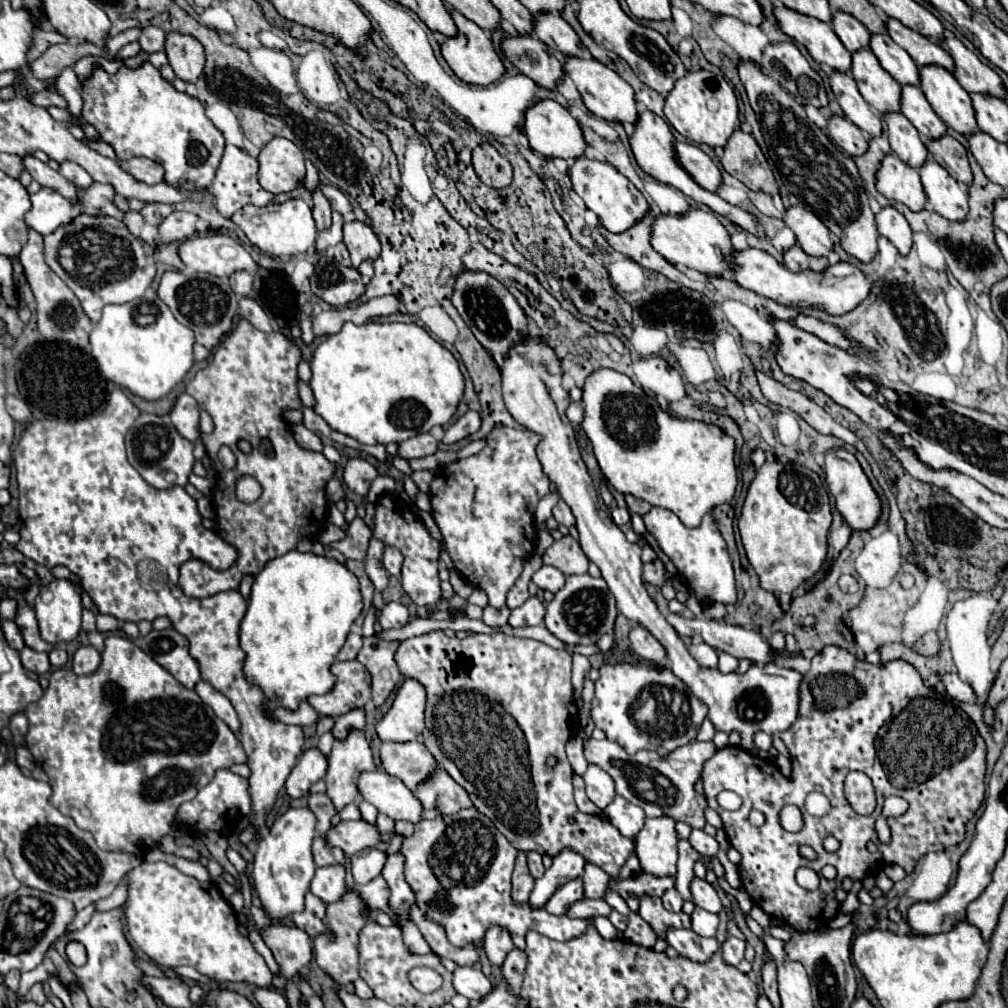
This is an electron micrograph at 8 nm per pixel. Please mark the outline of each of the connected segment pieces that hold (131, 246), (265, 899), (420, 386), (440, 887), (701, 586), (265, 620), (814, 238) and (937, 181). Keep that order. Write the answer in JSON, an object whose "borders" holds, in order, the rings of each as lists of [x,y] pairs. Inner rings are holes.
{"borders":[[[[77,216],[69,224],[59,226],[53,234],[45,236],[45,262],[47,266],[75,292],[83,312],[93,324],[99,322],[101,310],[107,304],[125,304],[141,298],[155,278],[155,250],[151,244],[127,234],[121,228],[105,230],[103,220],[93,216]]],[[[289,808],[275,820],[265,838],[257,844],[253,860],[253,886],[265,914],[271,920],[289,918],[293,912],[305,908],[303,900],[309,892],[309,882],[315,874],[315,862],[311,858],[311,842],[315,838],[315,816],[309,808]]],[[[367,322],[361,326],[345,324],[339,334],[327,336],[311,360],[309,386],[315,396],[313,412],[319,414],[331,430],[351,436],[359,444],[403,442],[411,436],[429,432],[433,426],[445,426],[463,398],[463,374],[453,354],[433,340],[425,328],[401,322]]],[[[465,808],[451,816],[437,816],[433,820],[421,820],[415,824],[415,832],[403,838],[399,852],[405,856],[405,880],[415,894],[417,906],[425,912],[427,920],[445,928],[447,940],[455,948],[475,944],[483,946],[483,936],[491,926],[505,928],[515,948],[523,950],[523,936],[535,930],[551,940],[573,940],[579,938],[589,920],[577,920],[547,914],[547,910],[531,910],[527,904],[515,906],[511,902],[511,874],[517,858],[517,850],[495,830],[495,824],[479,810]],[[443,850],[443,852],[437,852]],[[443,872],[443,880],[439,876]]],[[[651,508],[647,514],[643,514],[643,522],[647,528],[647,534],[653,540],[653,546],[657,546],[663,554],[669,556],[669,560],[675,564],[677,574],[683,584],[689,586],[693,596],[699,600],[703,608],[711,604],[725,604],[733,606],[737,600],[737,586],[735,586],[735,576],[733,576],[733,566],[731,558],[727,552],[727,544],[717,528],[715,518],[705,514],[703,522],[699,528],[687,528],[679,522],[679,518],[665,510],[665,508]]],[[[291,550],[271,560],[255,576],[249,606],[241,622],[245,678],[253,686],[259,686],[269,702],[281,704],[287,710],[297,710],[299,704],[307,700],[311,694],[331,692],[335,686],[335,676],[331,674],[331,666],[351,630],[351,624],[361,614],[361,608],[363,608],[363,600],[361,600],[357,576],[351,574],[343,564],[337,564],[335,560],[329,560],[325,556],[303,554],[297,550]]],[[[791,206],[785,210],[783,220],[793,230],[799,246],[807,254],[829,256],[829,252],[833,250],[831,234],[829,234],[827,226],[811,210],[807,210],[803,206]]],[[[935,160],[925,162],[919,174],[929,198],[927,208],[951,222],[963,222],[969,214],[967,192],[963,186],[959,186],[959,182],[955,182],[955,178],[951,178]]]]}

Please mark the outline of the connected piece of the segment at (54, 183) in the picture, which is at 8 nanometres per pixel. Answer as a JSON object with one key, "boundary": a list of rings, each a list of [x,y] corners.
{"boundary":[[[25,156],[23,158],[25,170],[33,176],[33,180],[37,180],[41,186],[45,188],[53,188],[57,190],[61,196],[65,196],[71,204],[75,204],[79,200],[79,188],[73,186],[71,182],[67,182],[59,172],[51,170],[47,164],[43,164],[41,160],[33,158],[33,156]]]}

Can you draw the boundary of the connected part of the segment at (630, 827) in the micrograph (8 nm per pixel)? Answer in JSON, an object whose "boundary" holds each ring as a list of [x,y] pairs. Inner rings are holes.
{"boundary":[[[619,796],[603,810],[603,816],[629,840],[635,840],[645,826],[645,812]]]}

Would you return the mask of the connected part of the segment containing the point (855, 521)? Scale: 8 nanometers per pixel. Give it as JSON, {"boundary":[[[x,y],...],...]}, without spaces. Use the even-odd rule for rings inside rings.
{"boundary":[[[845,450],[829,452],[829,454],[825,454],[823,470],[825,470],[825,480],[829,486],[829,492],[835,496],[837,510],[849,522],[851,530],[869,530],[871,526],[875,526],[875,522],[881,514],[881,502],[879,502],[879,496],[875,494],[875,490],[871,488],[865,472],[861,470],[857,458]]]}

